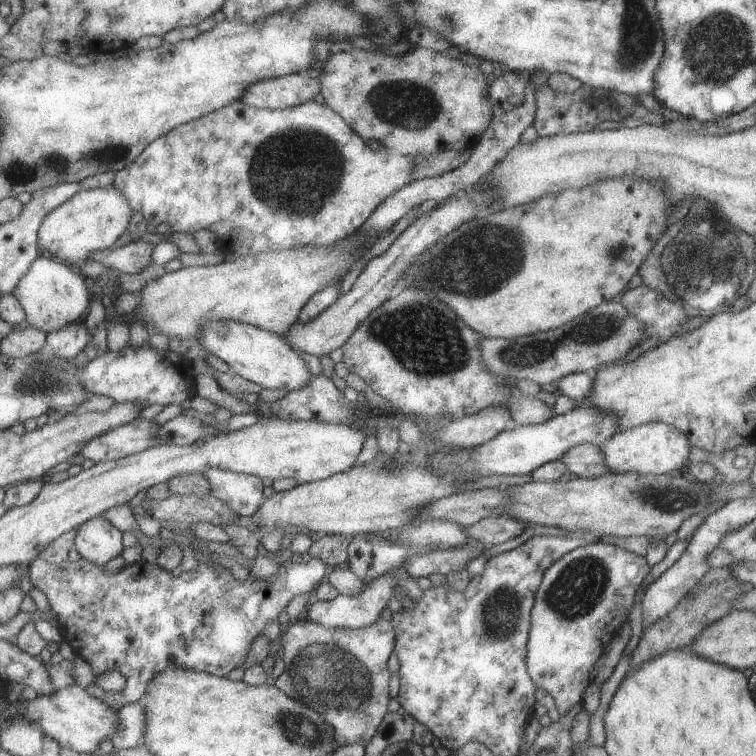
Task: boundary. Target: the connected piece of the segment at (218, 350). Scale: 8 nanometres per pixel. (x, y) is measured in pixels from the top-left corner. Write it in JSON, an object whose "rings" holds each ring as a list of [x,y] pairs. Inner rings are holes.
{"rings":[[[216,320],[206,322],[199,337],[201,345],[215,354],[240,376],[260,384],[263,388],[292,391],[312,382],[314,372],[291,343],[277,332],[244,322]]]}

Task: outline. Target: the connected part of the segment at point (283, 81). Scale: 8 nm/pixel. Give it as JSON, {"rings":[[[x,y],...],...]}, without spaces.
{"rings":[[[302,73],[258,82],[244,94],[243,100],[261,109],[280,110],[312,102],[320,93],[323,94],[321,79]]]}

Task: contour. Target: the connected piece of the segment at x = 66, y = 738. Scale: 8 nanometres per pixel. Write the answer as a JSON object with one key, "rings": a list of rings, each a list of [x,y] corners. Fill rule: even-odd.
{"rings":[[[78,684],[59,690],[52,696],[39,695],[36,700],[26,701],[26,714],[32,718],[32,722],[40,722],[44,731],[56,738],[62,746],[90,754],[96,754],[104,740],[115,740],[116,734],[122,730],[124,715]]]}

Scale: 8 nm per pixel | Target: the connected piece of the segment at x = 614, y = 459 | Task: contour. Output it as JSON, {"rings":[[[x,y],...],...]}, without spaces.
{"rings":[[[661,422],[644,423],[624,432],[614,433],[600,444],[604,452],[604,464],[613,473],[663,475],[684,472],[691,455],[691,444],[684,432]]]}

